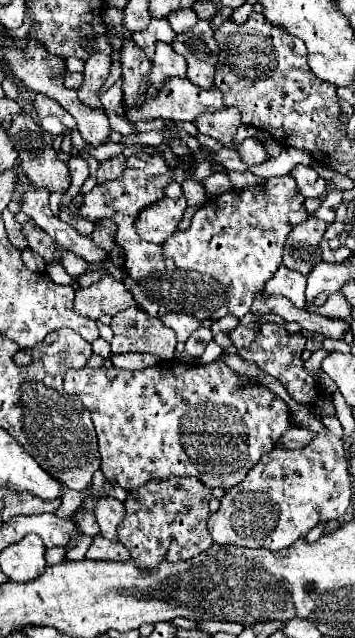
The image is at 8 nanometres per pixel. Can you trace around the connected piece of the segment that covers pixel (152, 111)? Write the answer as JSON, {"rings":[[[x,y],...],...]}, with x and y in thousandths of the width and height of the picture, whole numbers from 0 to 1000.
{"rings":[[[473,122],[451,138],[445,138],[445,147],[439,150],[423,150],[411,144],[411,160],[400,166],[372,166],[361,169],[349,163],[344,169],[344,179],[361,191],[383,191],[383,188],[434,188],[434,185],[456,185],[456,188],[546,188],[558,185],[563,179],[575,176],[608,176],[631,169],[631,160],[625,160],[625,147],[614,138],[592,138],[592,141],[575,141],[575,138],[552,138],[552,132],[530,129],[524,122]]]}

